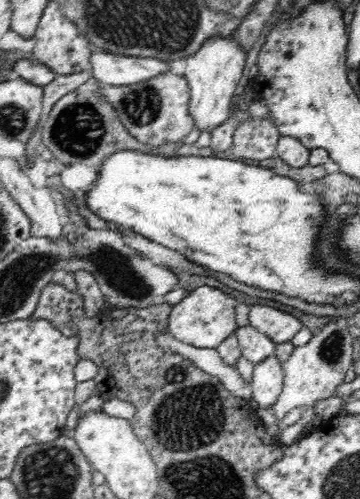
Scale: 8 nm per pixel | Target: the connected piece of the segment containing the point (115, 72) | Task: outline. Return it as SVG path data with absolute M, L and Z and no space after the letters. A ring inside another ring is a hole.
M106 50L91 53L92 77L102 84L129 86L168 72L168 61L153 57L114 55Z

